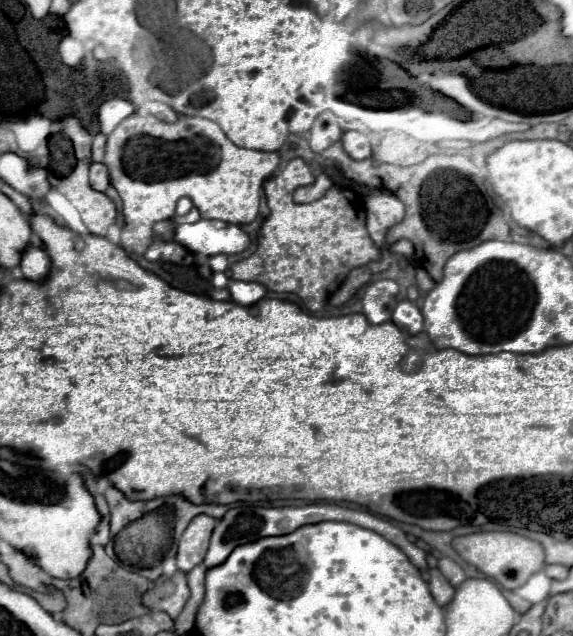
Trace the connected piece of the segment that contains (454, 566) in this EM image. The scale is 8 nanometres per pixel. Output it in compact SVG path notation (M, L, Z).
M442 557L442 559L438 561L438 569L440 569L442 575L450 581L452 587L458 587L460 583L466 581L466 573L464 573L464 569L462 569L456 561L452 561L452 559L448 559L448 557Z

